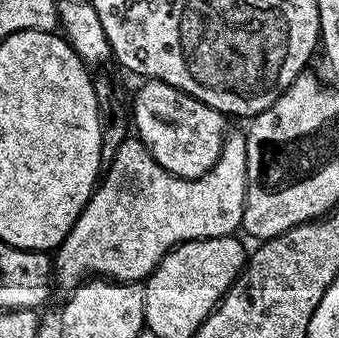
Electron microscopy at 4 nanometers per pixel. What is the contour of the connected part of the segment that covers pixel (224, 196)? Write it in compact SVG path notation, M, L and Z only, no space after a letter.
M232 129L223 141L223 150L207 174L195 179L171 175L147 151L138 137L128 136L117 149L116 158L106 167L87 207L79 214L73 228L53 254L53 278L67 292L98 276L103 280L142 283L161 259L181 242L199 238L226 238L243 225L247 191L247 135Z

